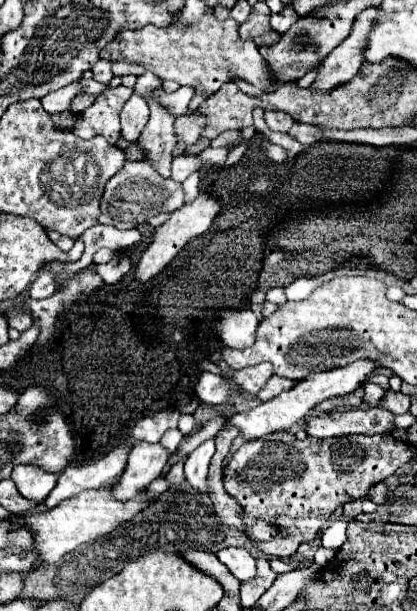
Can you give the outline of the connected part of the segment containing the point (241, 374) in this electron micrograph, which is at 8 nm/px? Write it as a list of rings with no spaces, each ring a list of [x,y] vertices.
[[[260,362],[256,366],[248,366],[242,370],[234,370],[230,380],[242,388],[246,388],[248,392],[258,392],[262,390],[262,386],[266,384],[266,380],[272,376],[272,368],[268,366],[268,362]]]

